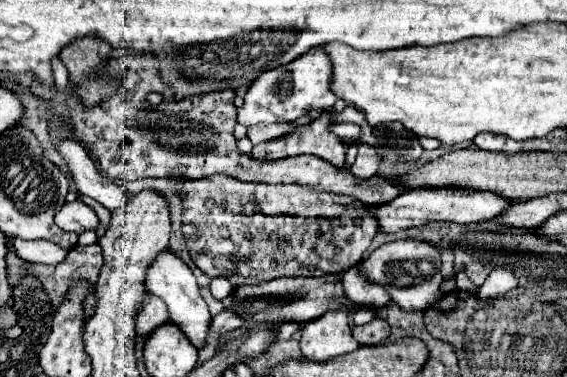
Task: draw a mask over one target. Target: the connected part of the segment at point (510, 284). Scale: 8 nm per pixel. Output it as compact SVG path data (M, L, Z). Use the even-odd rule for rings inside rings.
M497 268L489 274L489 278L485 280L485 284L477 290L479 298L489 298L489 296L501 296L505 292L511 292L517 286L517 278L511 270L503 270Z

